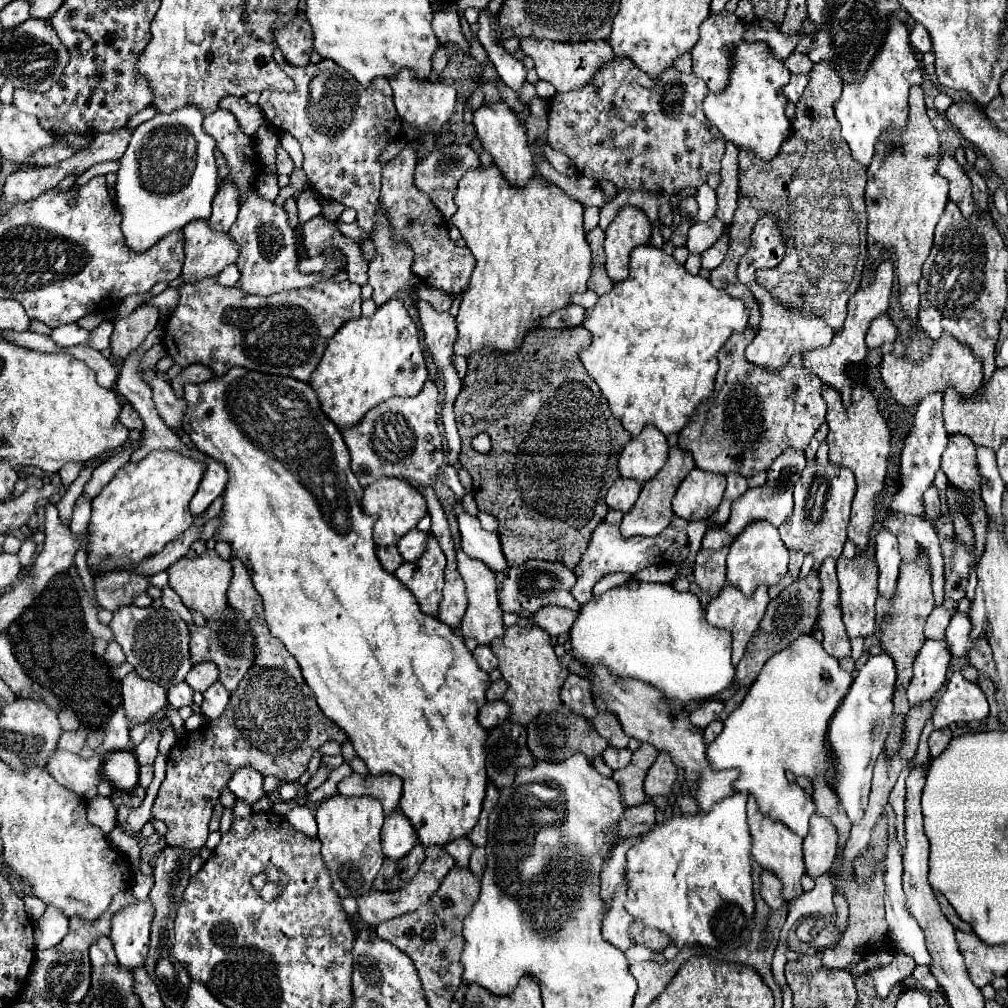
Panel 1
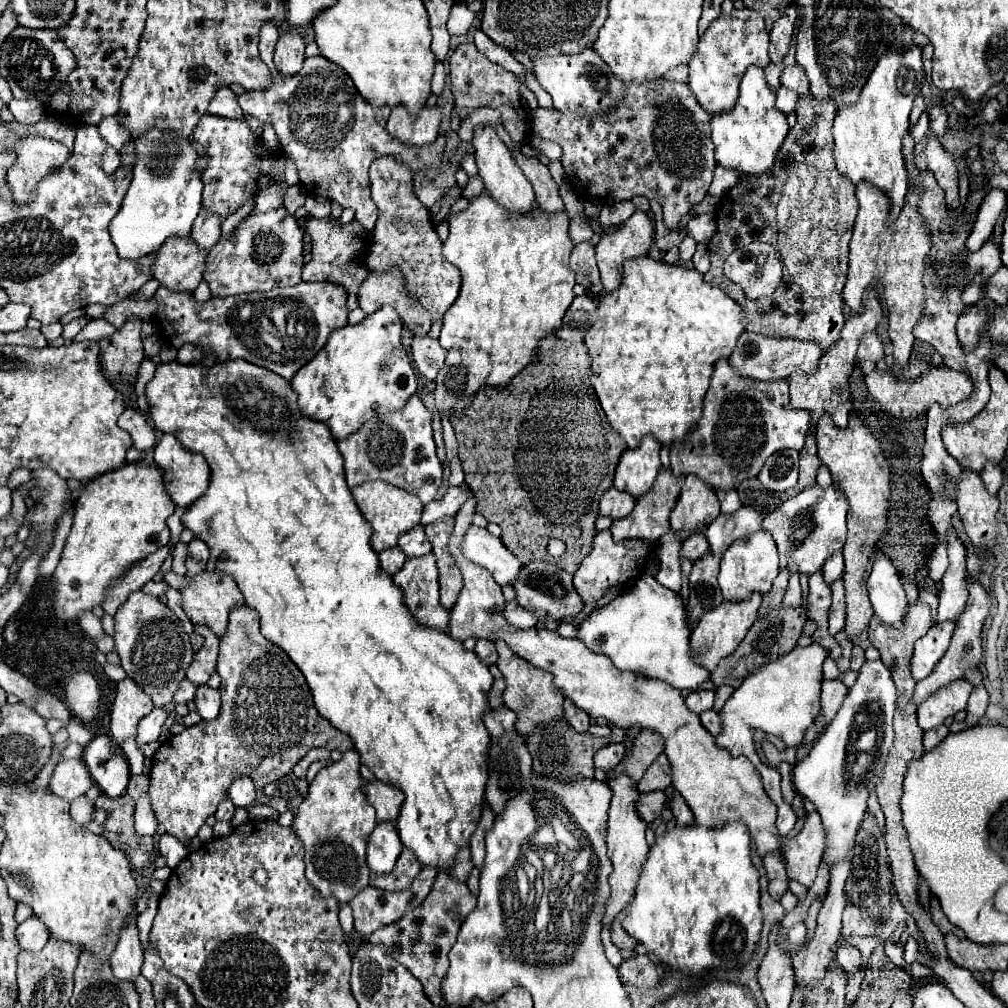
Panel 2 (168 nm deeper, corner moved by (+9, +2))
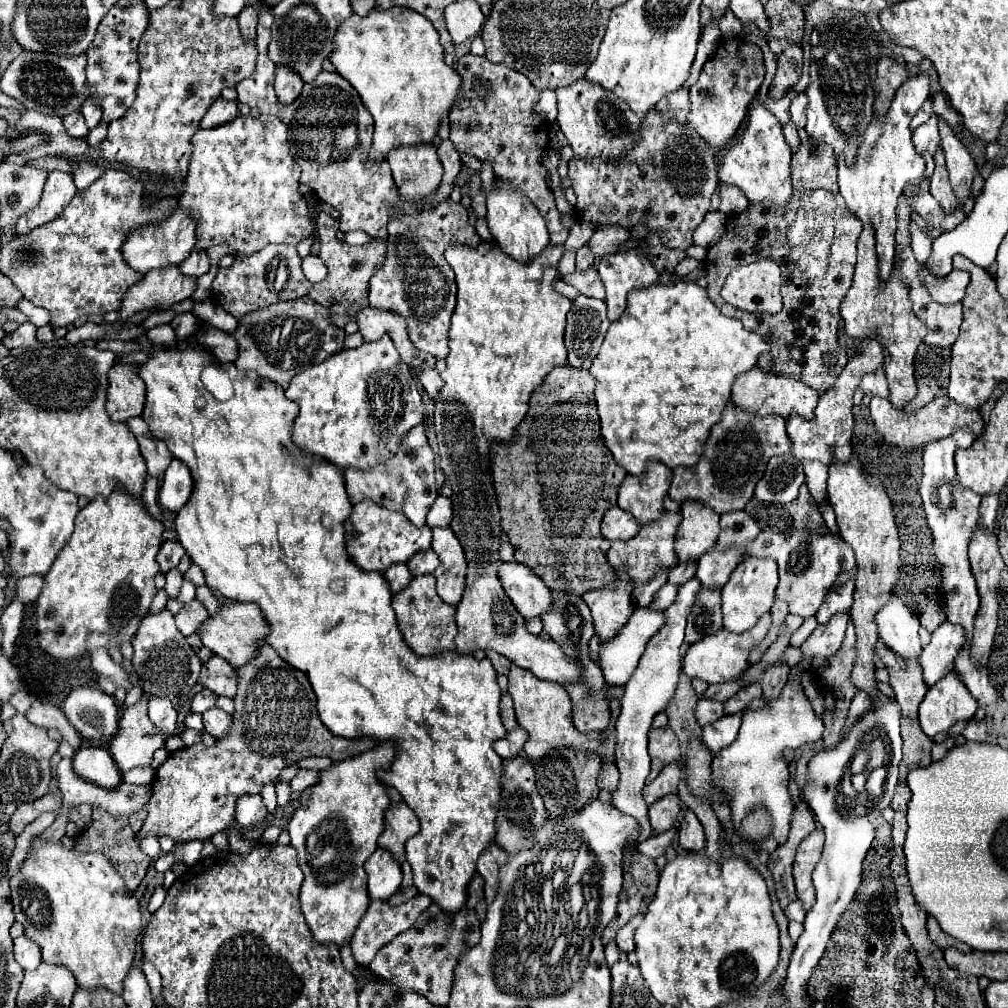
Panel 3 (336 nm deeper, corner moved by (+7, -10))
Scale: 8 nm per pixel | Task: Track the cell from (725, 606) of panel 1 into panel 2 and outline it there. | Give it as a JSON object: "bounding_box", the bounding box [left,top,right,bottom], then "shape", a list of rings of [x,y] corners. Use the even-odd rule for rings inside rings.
{"bounding_box":[689,593,761,671],"shape":[[[753,593],[751,599],[747,599],[743,603],[741,601],[735,601],[735,603],[725,601],[719,607],[711,609],[711,613],[705,613],[701,617],[701,621],[697,623],[697,627],[691,631],[691,639],[689,639],[695,663],[705,667],[707,671],[713,671],[723,657],[731,655],[737,649],[737,645],[741,643],[741,639],[745,637],[749,627],[753,625],[759,607],[761,607],[761,593]]]}

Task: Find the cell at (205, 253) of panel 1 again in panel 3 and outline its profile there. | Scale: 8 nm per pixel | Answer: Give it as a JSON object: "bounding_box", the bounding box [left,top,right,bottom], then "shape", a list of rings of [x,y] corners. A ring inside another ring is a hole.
{"bounding_box":[121,269,197,319],"shape":[[[155,269],[145,273],[143,281],[133,285],[121,305],[121,319],[129,319],[143,309],[169,309],[175,303],[191,299],[197,289],[197,279],[185,277],[179,269]]]}

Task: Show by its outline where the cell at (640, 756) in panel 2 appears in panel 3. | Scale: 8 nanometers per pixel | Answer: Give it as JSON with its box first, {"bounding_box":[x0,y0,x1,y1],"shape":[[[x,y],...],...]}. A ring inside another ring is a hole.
{"bounding_box":[647,727,681,783],"shape":[[[671,727],[651,729],[651,733],[649,733],[649,755],[651,755],[651,773],[647,777],[647,783],[651,783],[665,765],[669,765],[681,757],[679,739]]]}

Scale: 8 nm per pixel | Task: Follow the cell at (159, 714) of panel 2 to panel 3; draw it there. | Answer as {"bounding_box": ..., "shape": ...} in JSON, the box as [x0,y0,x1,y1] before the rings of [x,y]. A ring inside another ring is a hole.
{"bounding_box":[149,699,177,737],"shape":[[[149,699],[149,719],[157,727],[157,731],[165,737],[173,735],[177,727],[177,711],[167,699]]]}

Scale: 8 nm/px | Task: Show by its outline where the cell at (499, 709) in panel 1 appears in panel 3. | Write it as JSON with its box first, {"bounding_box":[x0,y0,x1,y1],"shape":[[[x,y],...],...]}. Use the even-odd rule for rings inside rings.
{"bounding_box":[493,727,529,759],"shape":[[[517,727],[517,729],[509,731],[507,737],[495,741],[493,749],[497,751],[499,757],[511,759],[515,755],[521,755],[521,749],[523,749],[523,745],[525,745],[527,739],[529,739],[529,733],[525,733],[525,729],[521,729],[521,727]]]}

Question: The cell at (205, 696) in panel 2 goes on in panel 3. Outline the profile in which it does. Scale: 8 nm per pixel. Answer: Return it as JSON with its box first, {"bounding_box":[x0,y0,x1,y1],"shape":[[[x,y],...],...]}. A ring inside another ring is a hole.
{"bounding_box":[203,707,231,739],"shape":[[[213,707],[213,709],[203,713],[203,723],[205,723],[205,731],[209,735],[213,735],[215,739],[219,739],[219,737],[223,737],[227,733],[227,729],[231,725],[231,715],[217,709],[217,707]]]}

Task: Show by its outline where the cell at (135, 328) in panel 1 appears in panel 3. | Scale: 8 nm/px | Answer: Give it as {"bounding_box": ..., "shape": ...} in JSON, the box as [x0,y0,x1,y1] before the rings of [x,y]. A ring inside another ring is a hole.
{"bounding_box":[105,363,145,421],"shape":[[[115,363],[109,369],[105,407],[113,421],[127,421],[143,411],[145,383],[141,381],[137,367],[137,363]]]}

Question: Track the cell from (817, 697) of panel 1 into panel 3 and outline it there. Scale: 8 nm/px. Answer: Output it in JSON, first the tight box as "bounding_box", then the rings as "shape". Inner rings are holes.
{"bounding_box":[713,671,823,845],"shape":[[[801,671],[795,679],[787,681],[781,695],[773,701],[767,701],[765,707],[759,709],[745,709],[741,717],[741,729],[737,739],[721,749],[713,759],[713,777],[717,785],[731,795],[731,817],[733,825],[737,827],[745,813],[751,807],[765,805],[773,817],[773,837],[779,845],[787,841],[789,823],[793,817],[793,805],[787,791],[789,769],[787,761],[783,759],[783,749],[797,749],[803,743],[813,743],[821,739],[823,721],[815,717],[811,701],[807,699],[803,685],[801,685]]]}

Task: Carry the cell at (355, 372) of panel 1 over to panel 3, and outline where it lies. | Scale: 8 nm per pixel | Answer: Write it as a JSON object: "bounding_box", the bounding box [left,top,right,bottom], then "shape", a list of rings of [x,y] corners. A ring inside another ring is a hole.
{"bounding_box":[285,333,423,471],"shape":[[[385,333],[385,337],[381,337],[381,339],[377,339],[377,341],[371,341],[371,343],[363,343],[363,345],[357,347],[357,349],[343,349],[343,351],[339,351],[337,355],[331,355],[329,359],[325,359],[323,363],[313,365],[313,367],[305,369],[303,373],[295,375],[295,377],[291,379],[291,383],[289,383],[287,391],[285,391],[285,395],[287,395],[289,399],[297,401],[299,407],[301,407],[301,409],[299,409],[299,415],[297,415],[297,419],[295,419],[295,427],[293,427],[293,441],[295,441],[301,449],[305,449],[307,453],[317,455],[317,457],[321,457],[321,459],[327,459],[327,461],[335,463],[337,467],[341,467],[341,471],[345,471],[347,467],[367,469],[367,467],[377,465],[379,459],[391,457],[391,455],[397,451],[397,445],[399,445],[401,437],[405,437],[405,433],[407,433],[411,427],[415,427],[415,425],[419,425],[419,423],[423,421],[423,403],[421,403],[421,395],[419,395],[419,391],[417,391],[417,385],[415,385],[415,381],[413,381],[413,377],[411,377],[411,369],[401,361],[401,357],[399,357],[399,353],[397,353],[397,349],[395,349],[395,345],[393,345],[393,341],[391,341],[391,337],[389,337],[387,333]]]}

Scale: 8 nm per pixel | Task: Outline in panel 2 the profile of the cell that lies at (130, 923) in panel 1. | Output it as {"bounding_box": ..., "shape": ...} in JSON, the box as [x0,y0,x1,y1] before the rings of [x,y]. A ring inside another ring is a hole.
{"bounding_box":[111,921,143,983],"shape":[[[131,921],[121,931],[119,943],[111,955],[111,969],[117,979],[133,983],[141,973],[141,965],[143,965],[143,949],[137,937],[137,927]]]}

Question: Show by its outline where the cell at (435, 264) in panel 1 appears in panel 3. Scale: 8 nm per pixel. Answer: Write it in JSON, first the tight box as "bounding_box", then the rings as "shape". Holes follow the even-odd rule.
{"bounding_box":[369,199,481,357],"shape":[[[449,199],[433,209],[423,209],[417,215],[405,215],[397,209],[393,213],[395,215],[389,219],[385,263],[369,281],[369,303],[377,309],[389,309],[403,315],[413,345],[433,357],[445,357],[449,353],[447,331],[455,309],[457,285],[443,251],[449,245],[475,247],[481,239],[469,223],[467,209]]]}

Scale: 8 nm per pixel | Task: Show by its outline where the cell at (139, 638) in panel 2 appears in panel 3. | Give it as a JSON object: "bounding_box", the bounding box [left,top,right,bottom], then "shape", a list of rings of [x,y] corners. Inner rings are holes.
{"bounding_box":[131,609,201,701],"shape":[[[163,609],[159,613],[147,613],[141,619],[137,633],[131,639],[133,643],[133,667],[139,677],[139,685],[145,695],[149,697],[165,697],[175,701],[177,697],[185,697],[191,687],[197,683],[201,659],[195,655],[183,633],[175,627],[173,615]]]}

